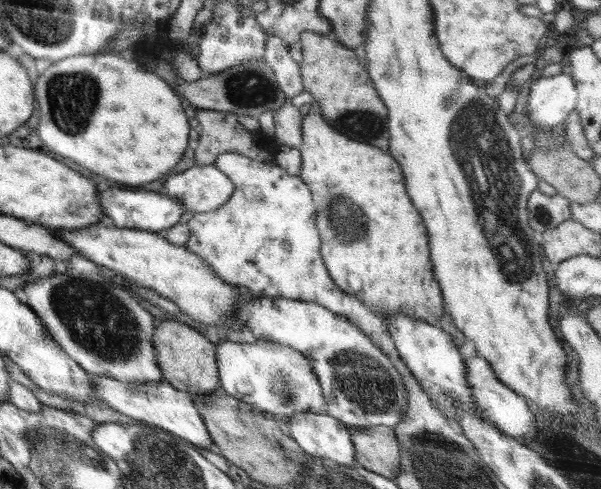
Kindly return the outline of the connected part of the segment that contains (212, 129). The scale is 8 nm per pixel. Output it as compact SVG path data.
M197 109L196 124L202 127L199 146L195 150L195 163L211 165L222 153L235 152L249 159L263 162L266 153L253 144L253 134L231 112Z

